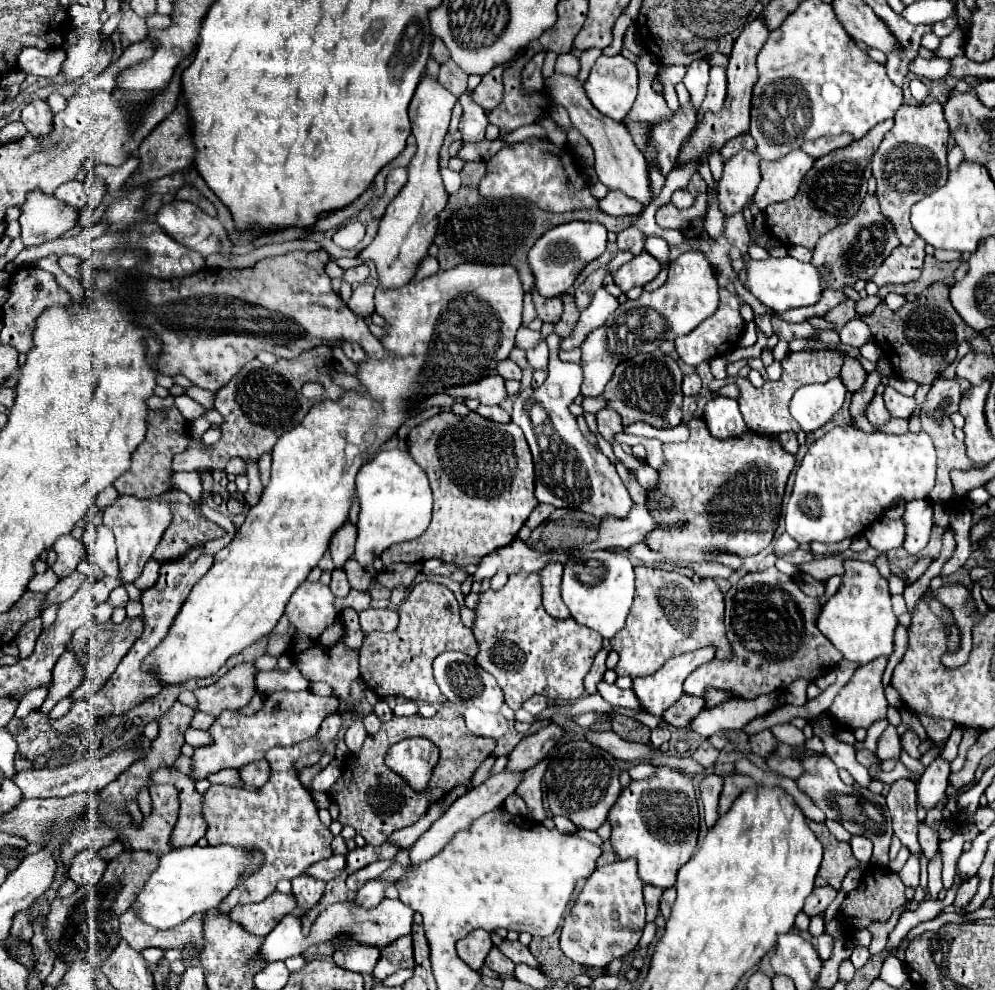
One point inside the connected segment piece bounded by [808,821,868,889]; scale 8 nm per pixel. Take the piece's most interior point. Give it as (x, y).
(838, 859)

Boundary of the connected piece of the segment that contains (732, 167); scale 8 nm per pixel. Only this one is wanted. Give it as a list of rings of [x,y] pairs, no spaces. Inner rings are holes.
[[[740,151],[724,165],[722,181],[718,183],[718,205],[724,217],[744,209],[746,201],[754,197],[760,183],[760,157],[758,153]]]

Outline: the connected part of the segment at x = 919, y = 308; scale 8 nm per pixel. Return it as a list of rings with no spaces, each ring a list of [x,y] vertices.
[[[948,277],[944,281],[936,281],[928,289],[924,289],[914,303],[906,303],[898,311],[888,309],[888,305],[882,301],[878,307],[868,315],[858,315],[856,301],[846,299],[838,303],[834,309],[826,313],[826,319],[836,323],[836,329],[840,331],[846,321],[854,317],[864,317],[868,323],[876,345],[884,351],[884,355],[892,355],[892,367],[894,373],[902,379],[918,379],[918,381],[932,381],[934,377],[942,375],[942,371],[956,359],[958,345],[962,341],[970,341],[976,337],[972,327],[960,319],[956,309],[950,303],[948,291],[954,285],[954,277]]]

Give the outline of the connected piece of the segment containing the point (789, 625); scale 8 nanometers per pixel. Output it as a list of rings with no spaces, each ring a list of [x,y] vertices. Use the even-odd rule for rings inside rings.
[[[776,567],[758,573],[748,573],[734,587],[730,587],[728,593],[724,593],[724,599],[726,599],[726,631],[734,655],[730,657],[730,661],[714,659],[698,667],[696,671],[692,671],[692,675],[688,675],[688,679],[684,681],[686,695],[704,697],[706,687],[712,687],[720,691],[730,691],[740,699],[756,699],[760,695],[768,695],[774,691],[778,693],[780,687],[788,687],[796,679],[814,681],[816,675],[820,675],[820,671],[832,669],[836,663],[842,661],[840,651],[836,651],[836,647],[816,629],[814,623],[816,599],[804,595],[800,587],[794,583],[794,579],[780,573]]]

